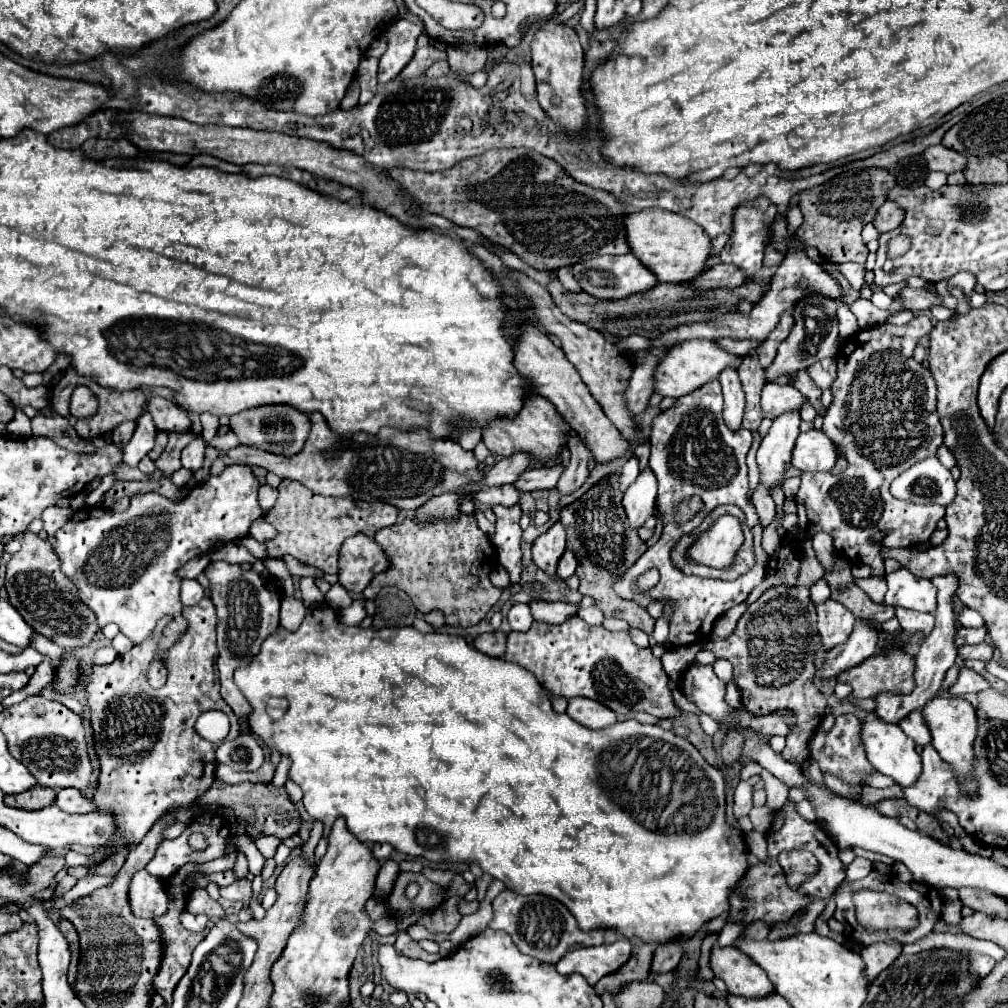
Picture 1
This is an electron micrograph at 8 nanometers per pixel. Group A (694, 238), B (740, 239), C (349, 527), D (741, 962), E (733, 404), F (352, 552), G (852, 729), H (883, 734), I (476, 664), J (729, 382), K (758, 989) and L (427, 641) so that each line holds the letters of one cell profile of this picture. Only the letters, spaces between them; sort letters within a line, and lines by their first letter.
A
B
C
D K
E J
F
G
H
I L

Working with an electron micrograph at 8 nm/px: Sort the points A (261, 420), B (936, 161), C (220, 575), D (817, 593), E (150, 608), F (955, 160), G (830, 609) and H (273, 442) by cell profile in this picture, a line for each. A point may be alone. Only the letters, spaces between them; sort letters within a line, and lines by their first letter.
A H
B F
C
D
E
G

